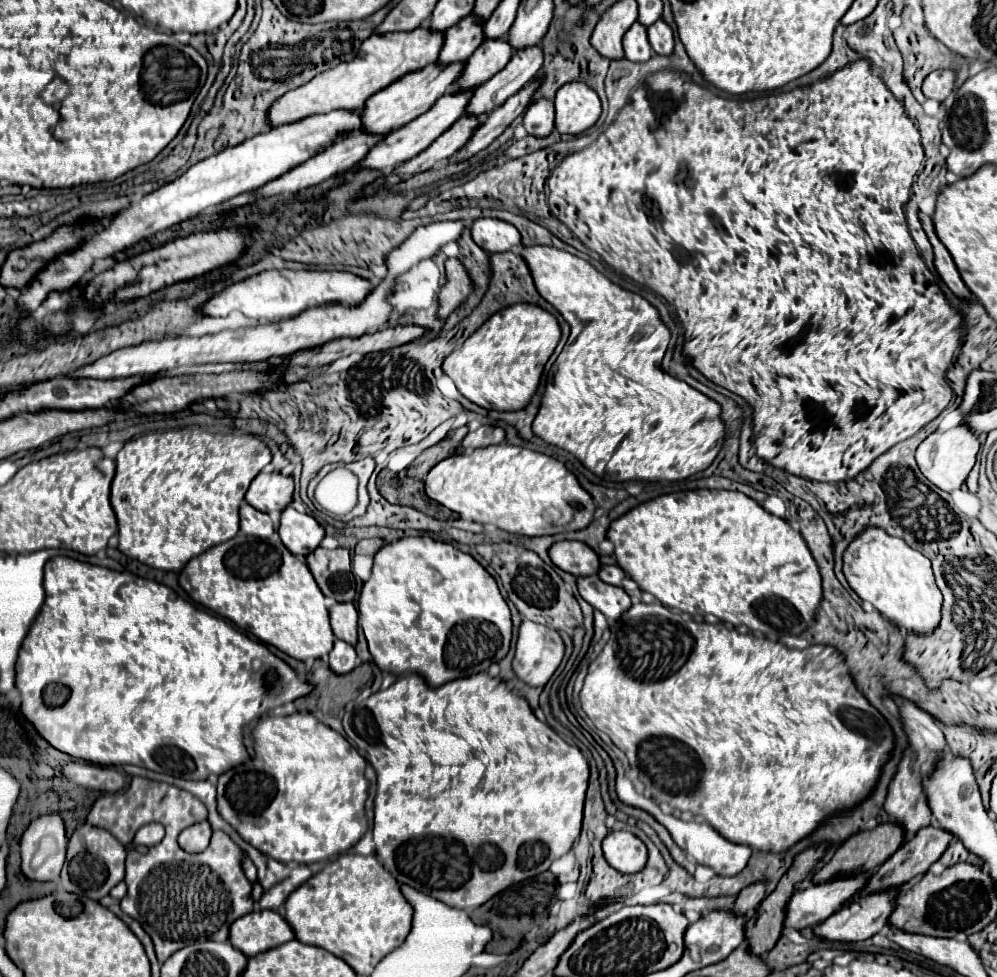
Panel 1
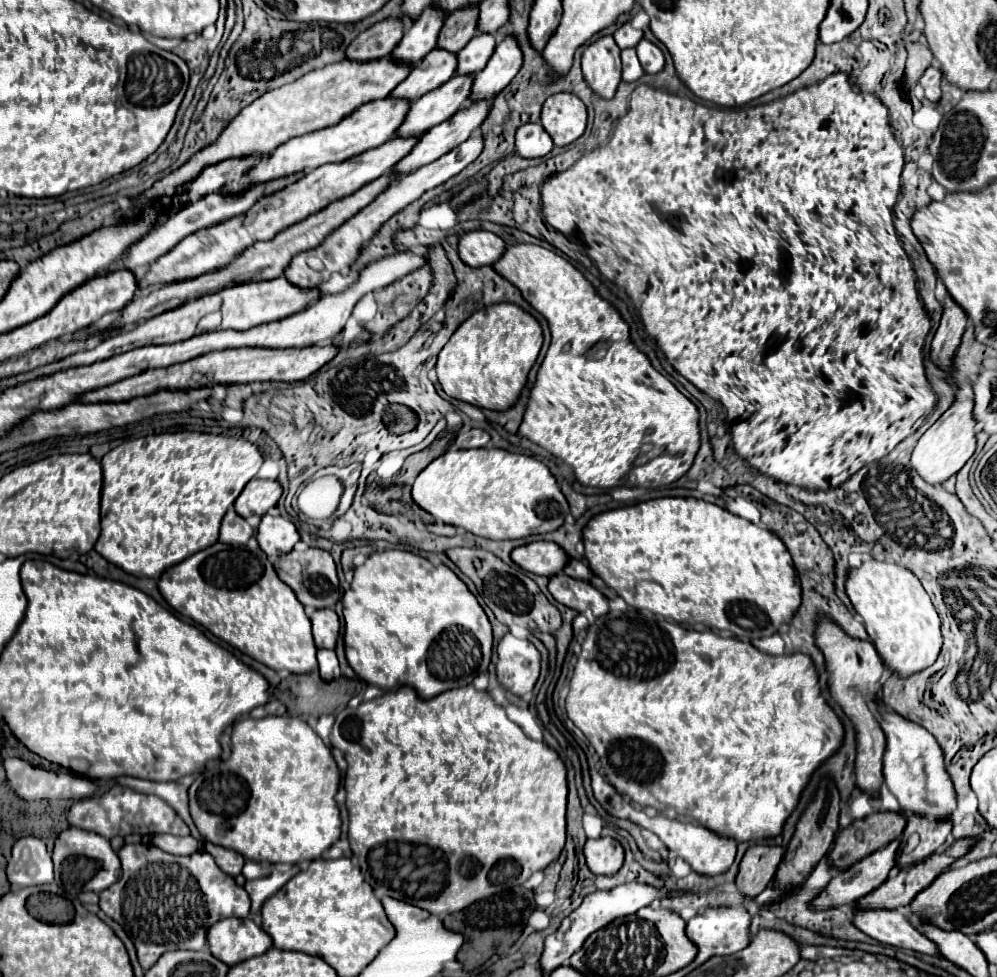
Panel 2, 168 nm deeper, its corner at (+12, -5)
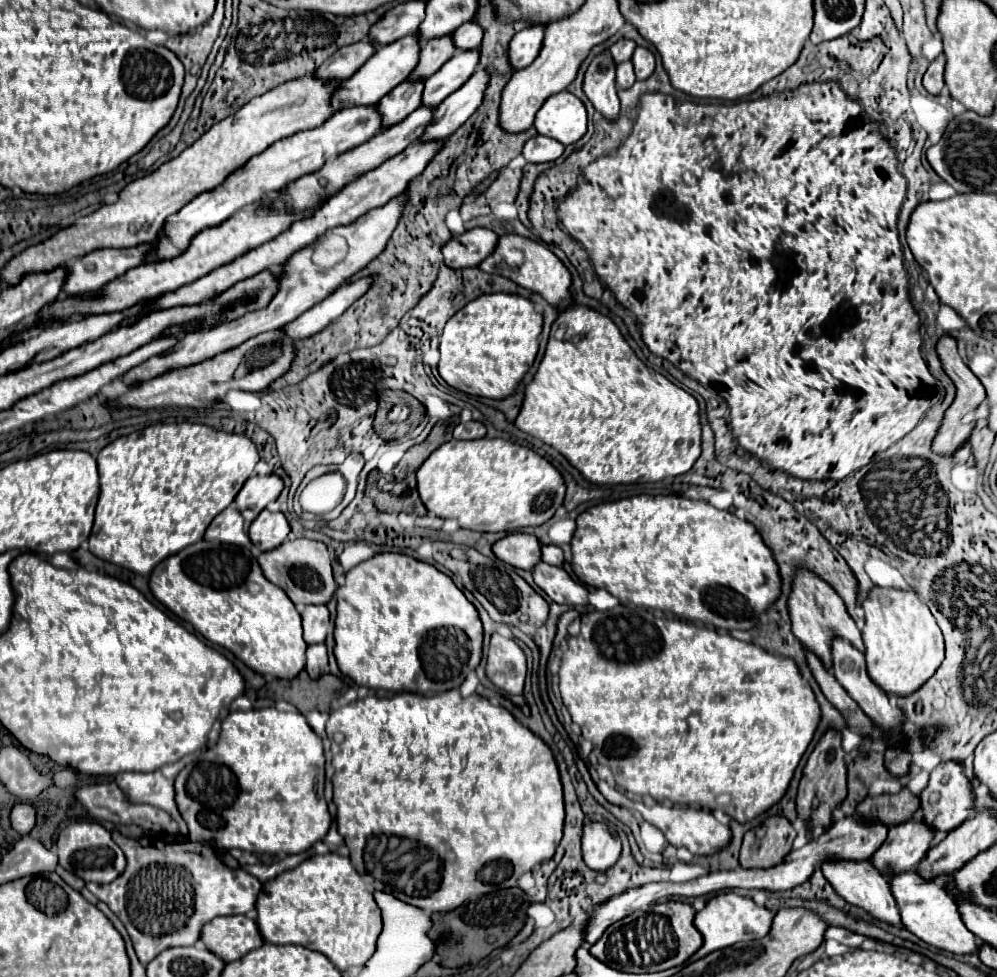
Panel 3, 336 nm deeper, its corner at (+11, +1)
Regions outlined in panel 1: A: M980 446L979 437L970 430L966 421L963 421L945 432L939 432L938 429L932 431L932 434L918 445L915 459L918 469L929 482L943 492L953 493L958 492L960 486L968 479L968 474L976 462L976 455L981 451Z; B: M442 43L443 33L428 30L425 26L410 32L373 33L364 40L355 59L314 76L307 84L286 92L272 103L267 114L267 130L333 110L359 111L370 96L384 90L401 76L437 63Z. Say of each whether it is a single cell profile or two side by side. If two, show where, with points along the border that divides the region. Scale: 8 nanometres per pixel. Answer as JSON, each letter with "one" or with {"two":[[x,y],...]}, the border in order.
{"A":"one","B":"one"}

